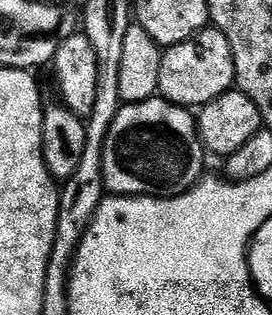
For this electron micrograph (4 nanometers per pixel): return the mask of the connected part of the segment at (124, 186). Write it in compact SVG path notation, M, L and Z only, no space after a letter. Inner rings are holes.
M160 96L133 100L122 105L107 132L107 140L103 148L103 176L106 191L113 196L174 198L176 192L167 192L169 188L161 188L163 192L148 192L148 190L159 188L159 186L153 186L153 182L163 182L167 178L165 178L163 170L149 178L149 172L145 166L145 162L151 160L151 172L153 172L155 156L151 156L151 154L169 152L169 150L173 150L173 154L177 154L177 156L189 156L187 172L183 176L179 174L179 178L177 178L177 194L182 194L190 190L196 182L200 182L206 173L207 151L201 145L196 117L186 107L176 106L174 102L169 102Z

